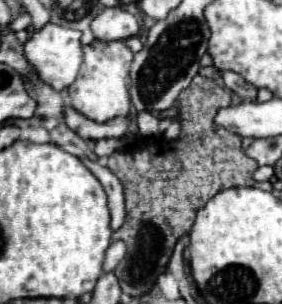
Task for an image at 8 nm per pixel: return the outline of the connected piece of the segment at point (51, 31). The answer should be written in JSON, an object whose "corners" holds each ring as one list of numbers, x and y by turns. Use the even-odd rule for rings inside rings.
{"corners":[[46,24,40,32,34,32,32,38,26,42,26,50,24,50,26,58,36,68,40,80,48,82,58,92,66,90,78,76,78,70,82,66,82,50,84,50,80,38,82,38,82,32,78,30]]}

